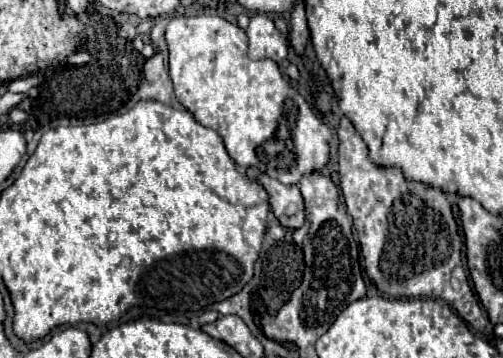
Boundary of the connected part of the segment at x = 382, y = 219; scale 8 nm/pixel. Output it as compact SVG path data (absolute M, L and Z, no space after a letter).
M343 117L339 123L339 177L347 213L353 217L353 225L359 235L361 253L365 257L365 271L381 293L391 297L433 297L447 301L475 331L485 331L485 313L471 291L467 273L461 263L461 237L457 223L441 189L433 189L425 183L405 179L399 167L381 167L369 159L369 149L353 123Z

